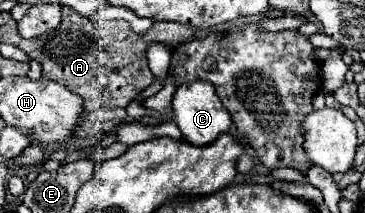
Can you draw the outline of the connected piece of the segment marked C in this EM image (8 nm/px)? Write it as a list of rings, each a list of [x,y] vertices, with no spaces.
[[[196,80],[192,84],[182,84],[180,88],[176,88],[172,108],[174,108],[174,122],[182,130],[186,142],[192,146],[208,146],[218,136],[230,132],[232,118],[230,118],[228,110],[224,108],[224,104],[220,104],[220,98],[216,96],[212,84],[208,84],[208,82]]]

